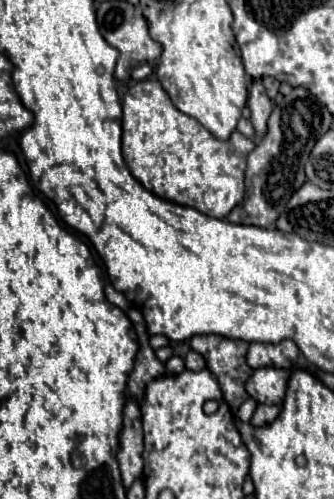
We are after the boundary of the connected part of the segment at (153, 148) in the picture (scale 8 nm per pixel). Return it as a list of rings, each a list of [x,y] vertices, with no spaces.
[[[148,77],[130,87],[124,101],[122,117],[122,155],[130,173],[154,195],[202,211],[204,215],[224,219],[242,199],[244,199],[244,173],[246,159],[256,147],[252,139],[244,137],[240,131],[234,131],[228,139],[216,139],[206,127],[202,127],[194,117],[184,115],[174,107],[168,93],[162,89],[156,77]]]

